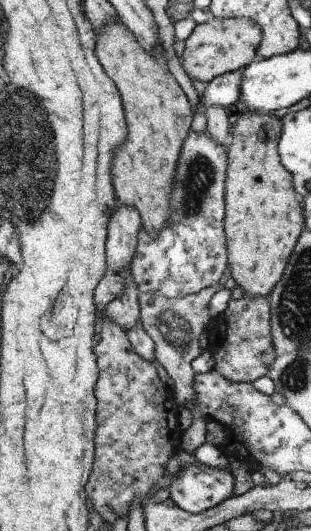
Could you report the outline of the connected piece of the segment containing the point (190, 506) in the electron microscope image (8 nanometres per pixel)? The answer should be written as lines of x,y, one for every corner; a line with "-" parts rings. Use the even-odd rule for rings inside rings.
200,462
184,464
170,486
169,502
188,513
202,513
233,496
235,472
206,467

